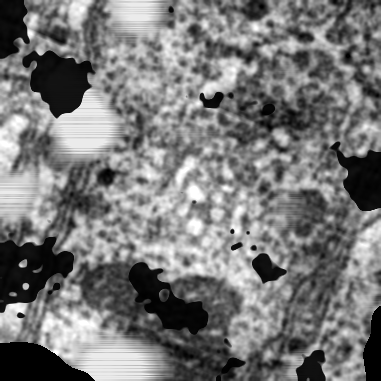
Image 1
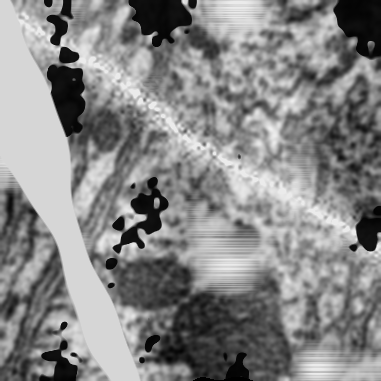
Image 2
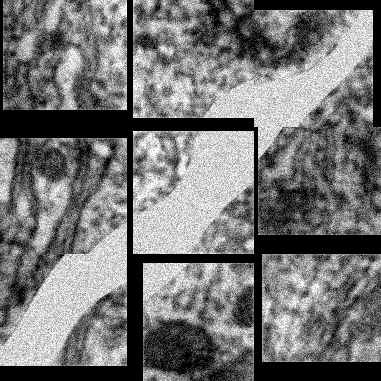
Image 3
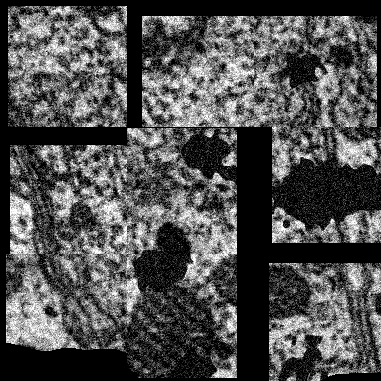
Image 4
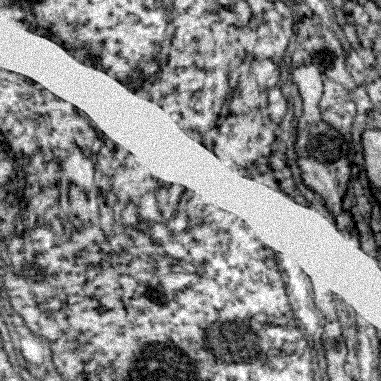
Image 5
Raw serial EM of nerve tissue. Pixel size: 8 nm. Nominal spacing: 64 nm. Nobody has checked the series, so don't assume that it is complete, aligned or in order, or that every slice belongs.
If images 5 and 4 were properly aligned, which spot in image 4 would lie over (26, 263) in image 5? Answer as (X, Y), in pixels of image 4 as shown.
(78, 209)

